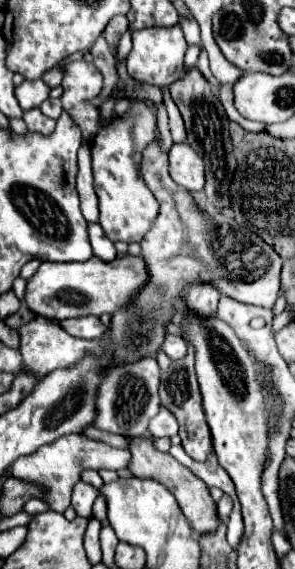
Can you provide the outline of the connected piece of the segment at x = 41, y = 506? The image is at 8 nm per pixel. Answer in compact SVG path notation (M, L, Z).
M35 498L35 500L29 500L27 504L25 504L25 508L23 508L25 512L29 512L29 514L41 514L41 512L49 512L51 508L49 508L49 504L45 502L45 500L39 500L39 498Z

